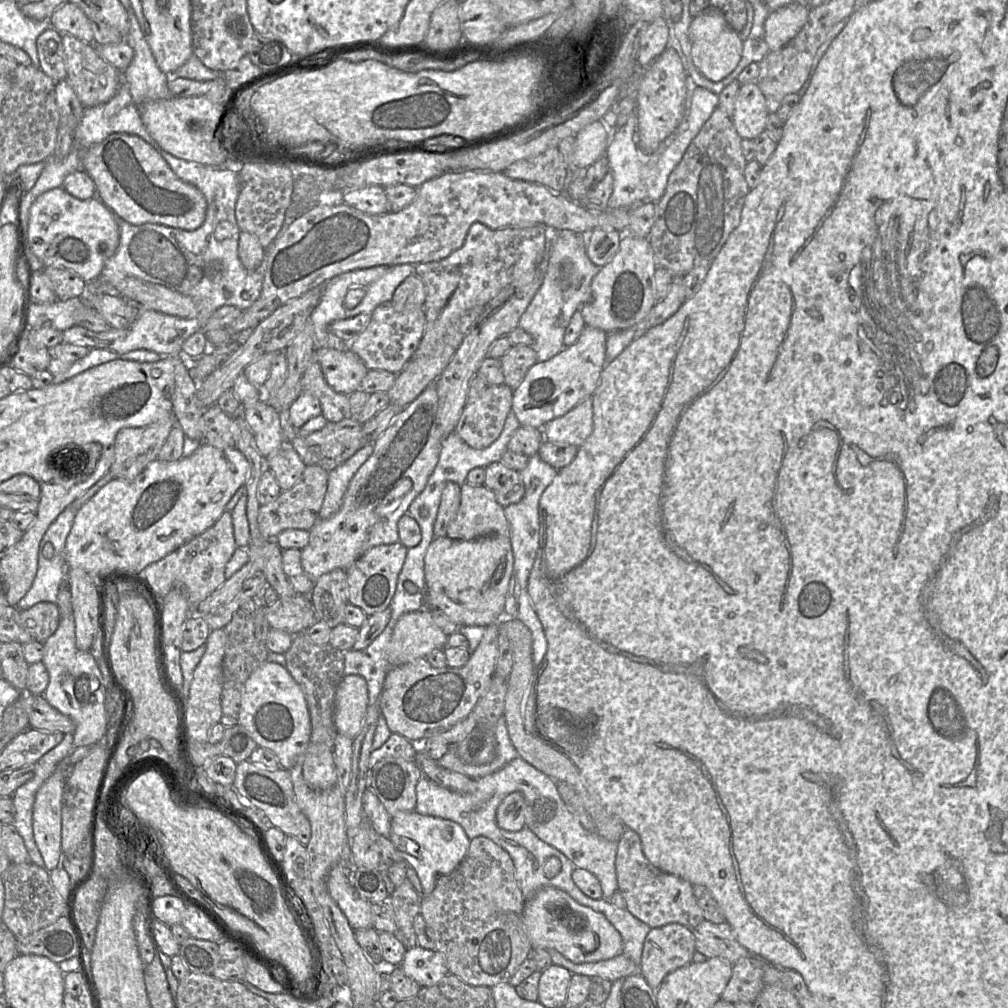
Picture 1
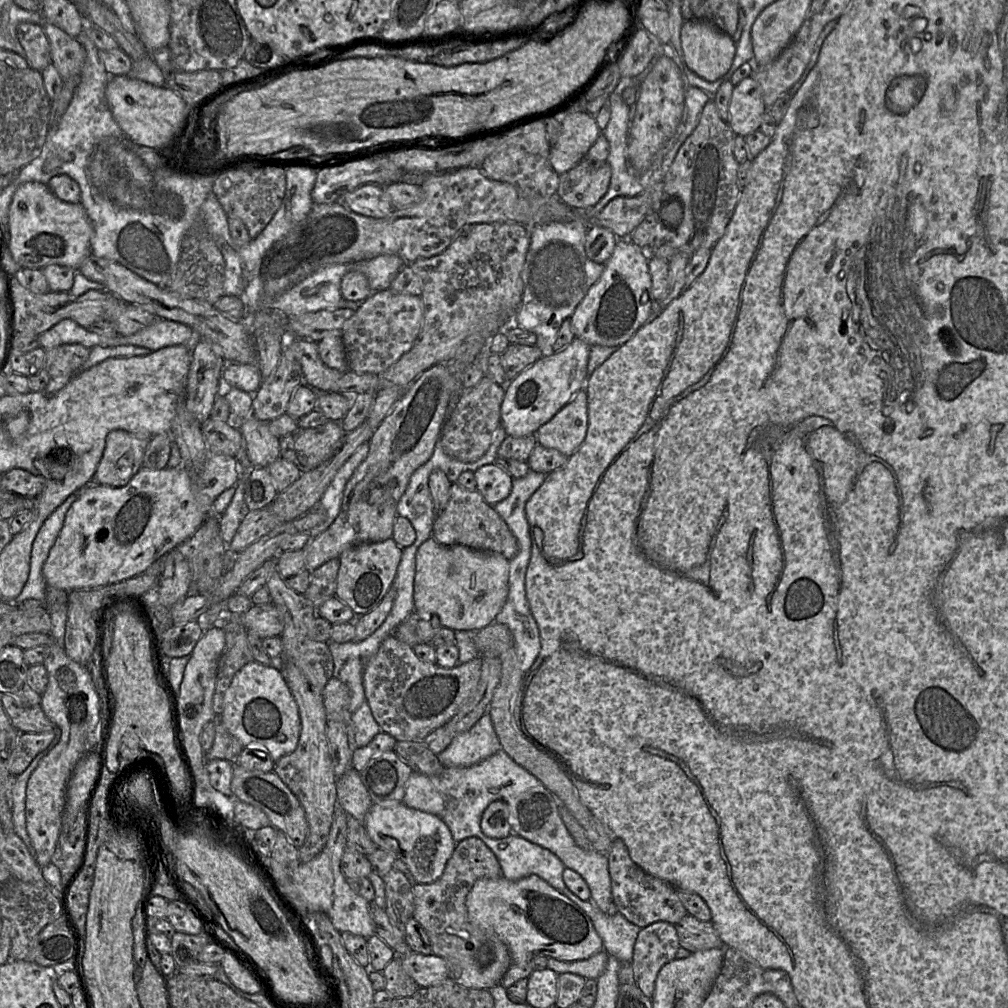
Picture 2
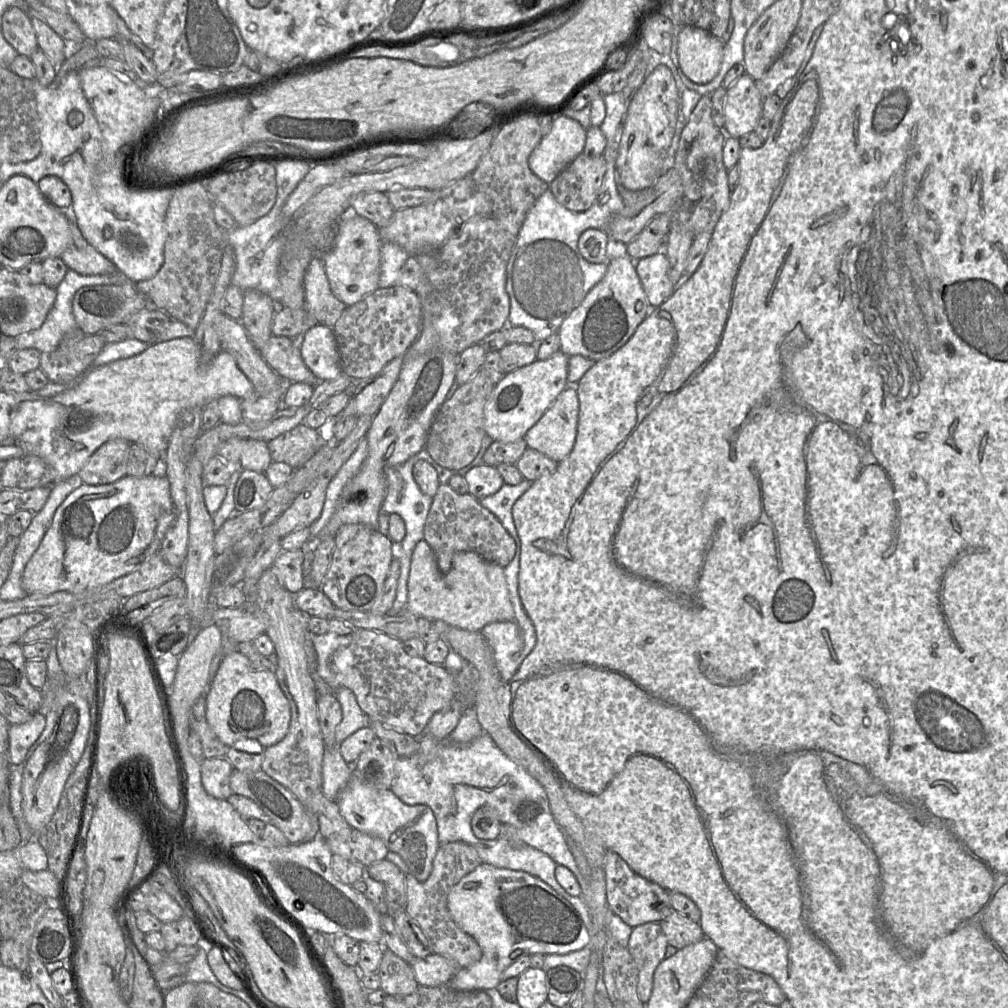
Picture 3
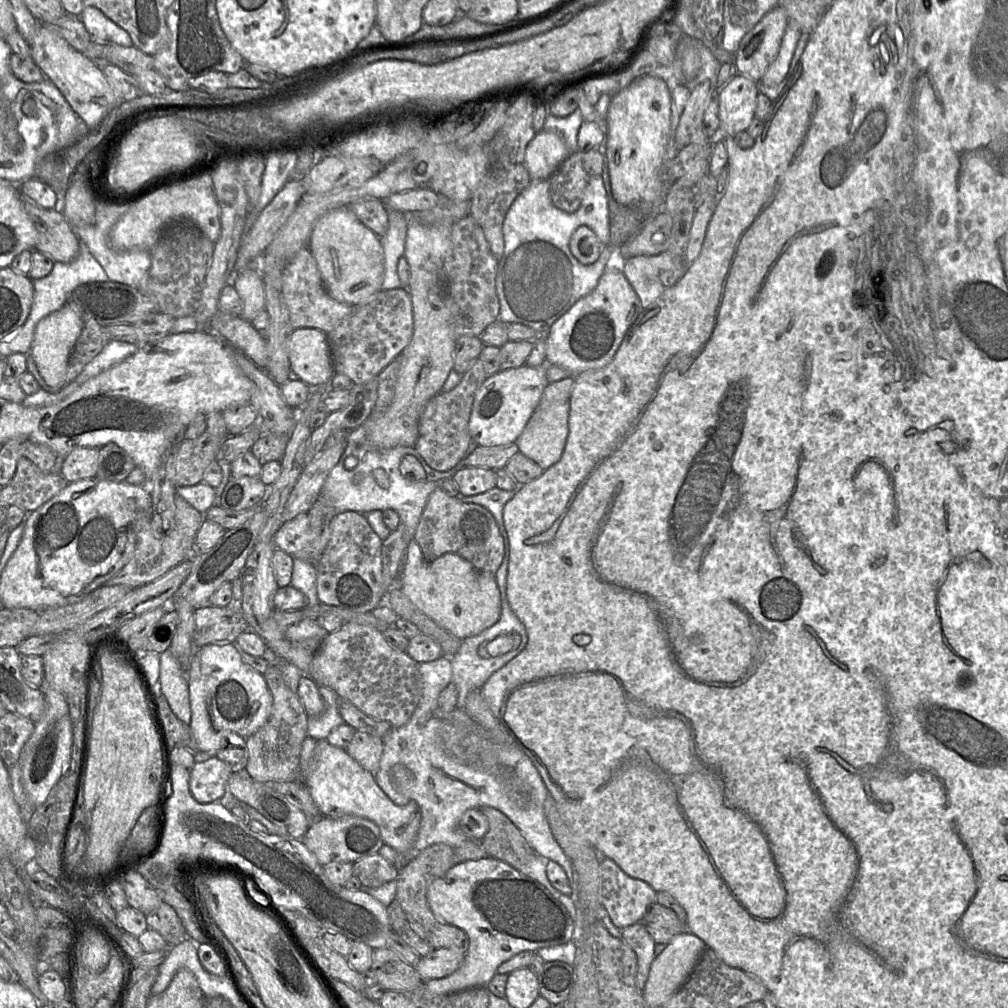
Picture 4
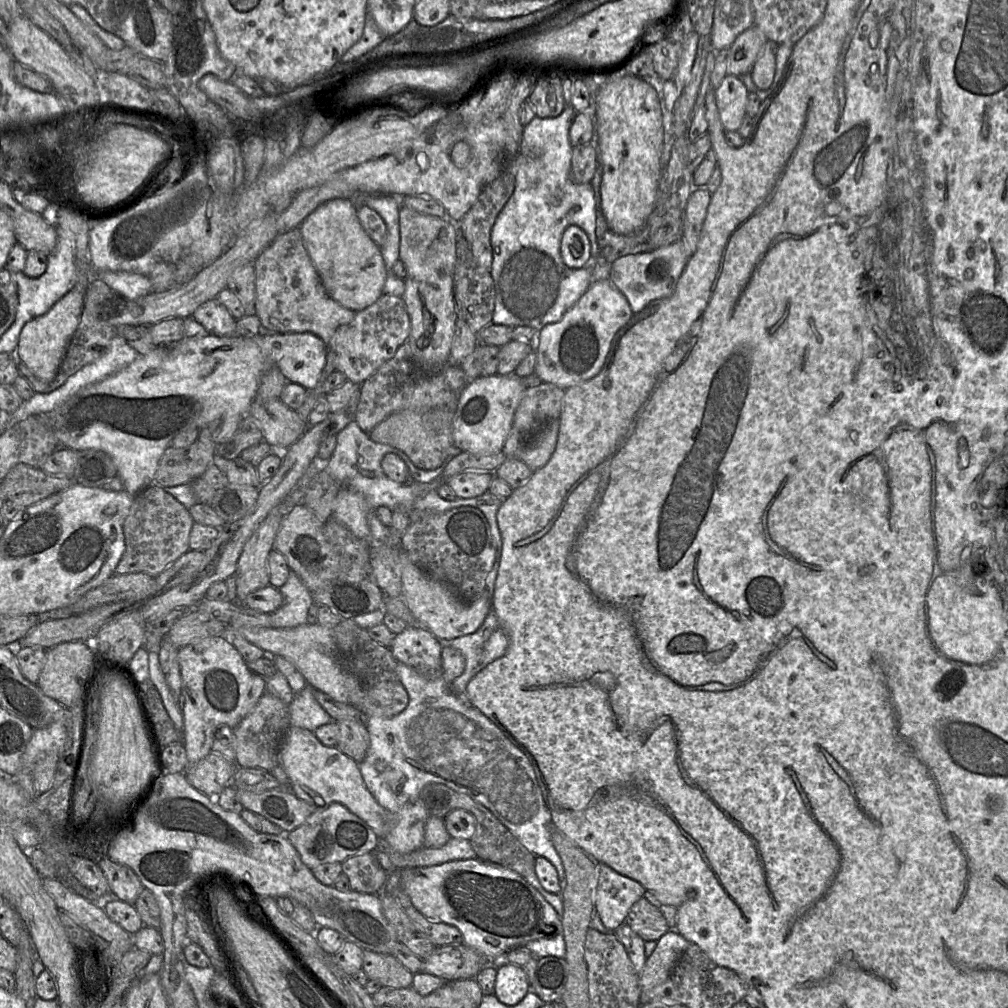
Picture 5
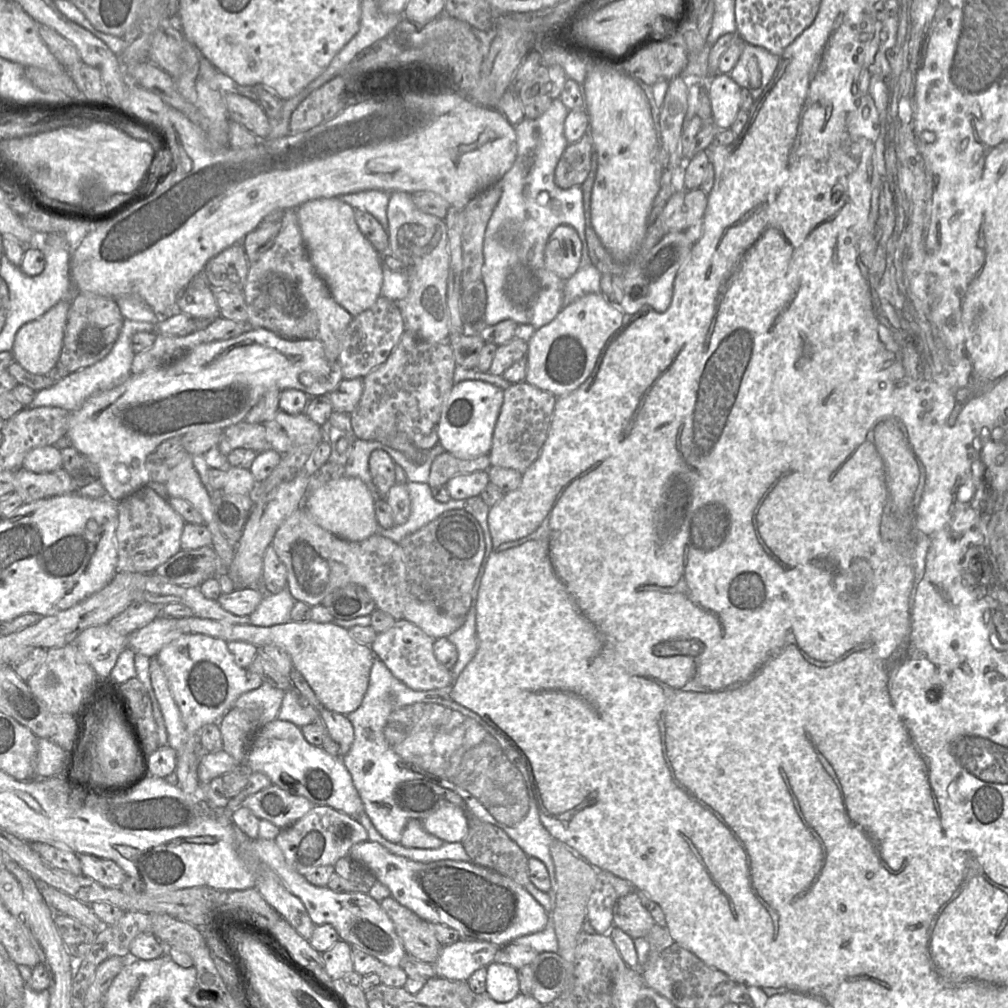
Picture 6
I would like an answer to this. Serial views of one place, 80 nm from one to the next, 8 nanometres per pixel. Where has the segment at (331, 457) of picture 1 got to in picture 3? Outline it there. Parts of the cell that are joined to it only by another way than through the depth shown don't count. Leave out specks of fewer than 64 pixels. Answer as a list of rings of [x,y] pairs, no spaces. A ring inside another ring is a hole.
[[[300,424],[267,442],[272,462],[283,462],[298,469],[323,446],[325,433]]]

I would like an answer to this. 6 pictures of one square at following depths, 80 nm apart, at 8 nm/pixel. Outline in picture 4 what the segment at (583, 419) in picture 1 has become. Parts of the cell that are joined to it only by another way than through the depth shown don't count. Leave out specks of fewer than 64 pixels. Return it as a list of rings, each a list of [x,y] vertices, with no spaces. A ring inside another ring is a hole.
[[[569,400],[540,403],[516,443],[519,452],[535,461],[544,471],[562,457],[569,433]]]

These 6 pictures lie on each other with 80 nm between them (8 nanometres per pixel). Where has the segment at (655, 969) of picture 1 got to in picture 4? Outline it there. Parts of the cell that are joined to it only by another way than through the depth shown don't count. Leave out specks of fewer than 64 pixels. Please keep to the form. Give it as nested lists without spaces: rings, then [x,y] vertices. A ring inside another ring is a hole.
[[[643,923],[632,924],[622,930],[623,940],[637,958],[636,987],[642,993],[648,979],[651,964],[655,959],[656,943]]]

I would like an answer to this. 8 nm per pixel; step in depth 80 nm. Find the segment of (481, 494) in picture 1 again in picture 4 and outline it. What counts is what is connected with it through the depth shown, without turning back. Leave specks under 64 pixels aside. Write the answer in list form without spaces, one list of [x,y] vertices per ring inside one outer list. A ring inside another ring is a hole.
[[[441,486],[428,499],[413,541],[419,544],[427,561],[439,559],[448,553],[457,554],[470,562],[477,571],[492,575],[495,575],[506,555],[504,540],[493,515],[483,506],[466,503],[458,497],[449,496]]]

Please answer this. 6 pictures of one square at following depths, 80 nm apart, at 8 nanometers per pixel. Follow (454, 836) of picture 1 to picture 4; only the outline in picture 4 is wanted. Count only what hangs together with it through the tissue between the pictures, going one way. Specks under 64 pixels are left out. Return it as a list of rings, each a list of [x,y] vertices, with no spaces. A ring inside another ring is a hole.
[[[307,737],[300,754],[300,777],[324,816],[366,818],[379,827],[384,843],[398,853],[406,853],[414,845],[421,823],[418,804],[414,801],[404,806],[393,803],[376,783],[373,774],[365,770],[344,749],[329,744],[326,739]]]

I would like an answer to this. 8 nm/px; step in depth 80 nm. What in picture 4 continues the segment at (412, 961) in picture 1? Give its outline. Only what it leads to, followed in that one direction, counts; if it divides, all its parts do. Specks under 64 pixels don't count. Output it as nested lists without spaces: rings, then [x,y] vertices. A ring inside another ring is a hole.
[[[434,949],[428,956],[421,958],[415,970],[423,982],[445,978],[453,974],[463,963],[465,955],[452,949]]]

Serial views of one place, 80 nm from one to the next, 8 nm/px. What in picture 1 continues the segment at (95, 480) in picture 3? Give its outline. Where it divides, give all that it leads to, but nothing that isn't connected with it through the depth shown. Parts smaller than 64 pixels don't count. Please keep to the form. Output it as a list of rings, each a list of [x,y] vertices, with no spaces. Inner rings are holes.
[[[172,413],[144,427],[121,429],[116,435],[114,461],[108,473],[114,479],[135,478],[157,459],[175,425]]]

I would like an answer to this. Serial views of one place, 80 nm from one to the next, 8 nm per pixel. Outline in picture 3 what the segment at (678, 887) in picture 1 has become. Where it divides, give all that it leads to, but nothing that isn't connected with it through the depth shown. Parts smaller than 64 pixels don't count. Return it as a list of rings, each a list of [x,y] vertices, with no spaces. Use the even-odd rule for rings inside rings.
[[[607,851],[603,868],[609,908],[629,926],[636,927],[647,922],[660,922],[673,909],[670,905],[669,892],[636,874],[617,853]]]

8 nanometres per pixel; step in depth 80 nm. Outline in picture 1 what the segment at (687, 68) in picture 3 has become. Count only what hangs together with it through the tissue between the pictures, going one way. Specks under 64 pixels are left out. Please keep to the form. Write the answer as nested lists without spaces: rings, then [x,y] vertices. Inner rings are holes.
[[[706,9],[692,19],[688,30],[691,56],[694,64],[709,80],[720,82],[737,67],[743,50],[743,41],[737,33],[739,32],[729,26],[723,13],[718,9]]]

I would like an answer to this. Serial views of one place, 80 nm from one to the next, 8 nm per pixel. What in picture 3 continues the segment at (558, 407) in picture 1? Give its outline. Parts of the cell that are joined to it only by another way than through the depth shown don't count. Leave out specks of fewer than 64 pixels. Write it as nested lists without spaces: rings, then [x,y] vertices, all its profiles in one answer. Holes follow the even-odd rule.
[[[560,351],[548,359],[535,360],[533,363],[505,374],[503,379],[495,384],[484,407],[486,435],[499,442],[514,442],[524,438],[527,431],[568,387],[569,358]]]

